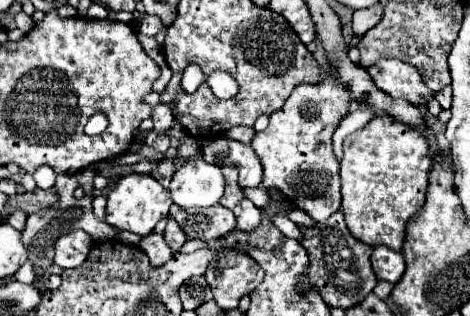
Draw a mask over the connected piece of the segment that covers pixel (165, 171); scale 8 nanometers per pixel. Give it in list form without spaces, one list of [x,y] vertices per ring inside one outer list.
[[[165,157],[160,161],[160,165],[152,171],[152,177],[156,177],[158,179],[158,183],[162,185],[162,187],[170,187],[170,181],[172,181],[172,175],[174,175],[174,171],[176,171],[176,167],[172,165],[176,158],[167,158]]]

